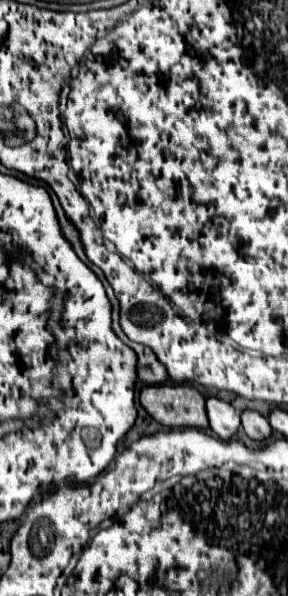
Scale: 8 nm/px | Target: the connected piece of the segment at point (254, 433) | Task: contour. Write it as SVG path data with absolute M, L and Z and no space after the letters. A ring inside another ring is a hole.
M243 411L241 413L241 425L253 441L263 441L263 439L271 437L269 421L263 415L259 415L257 411Z

